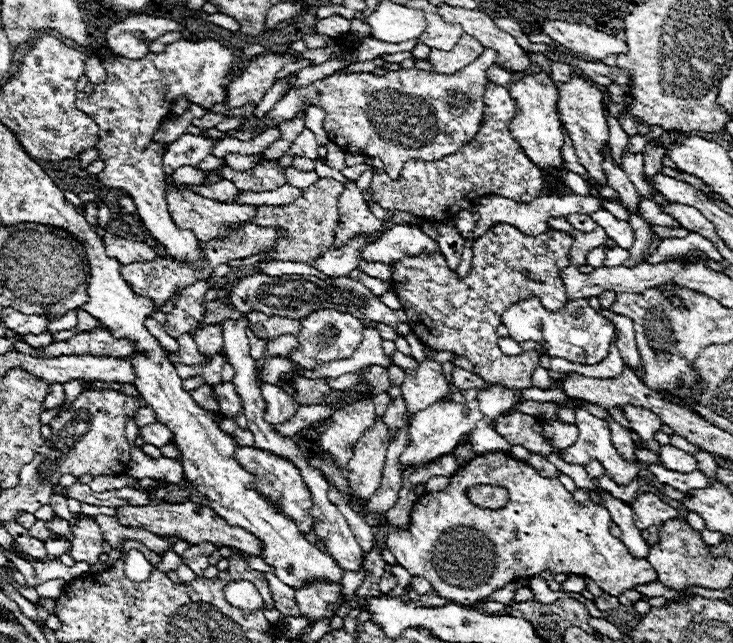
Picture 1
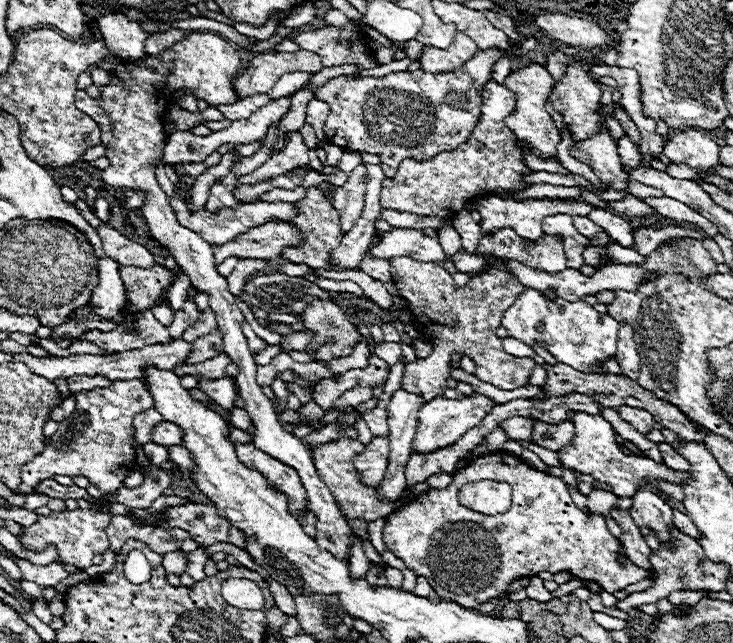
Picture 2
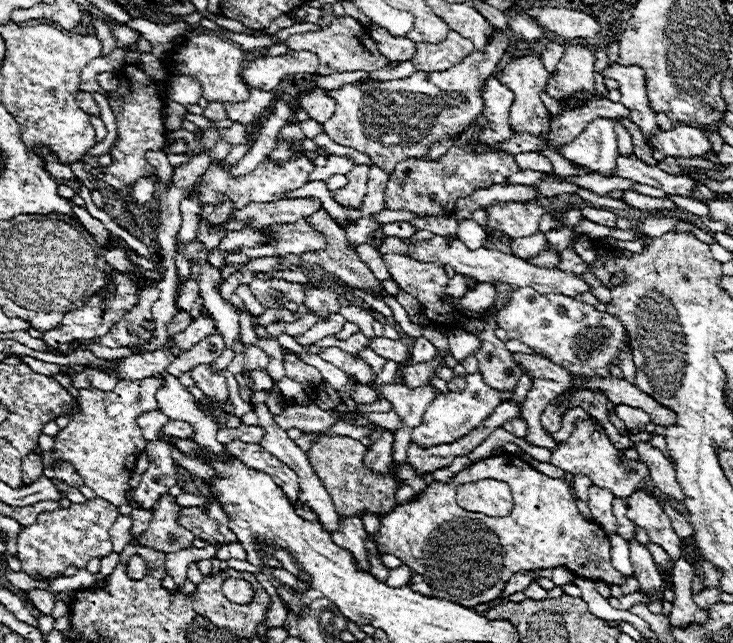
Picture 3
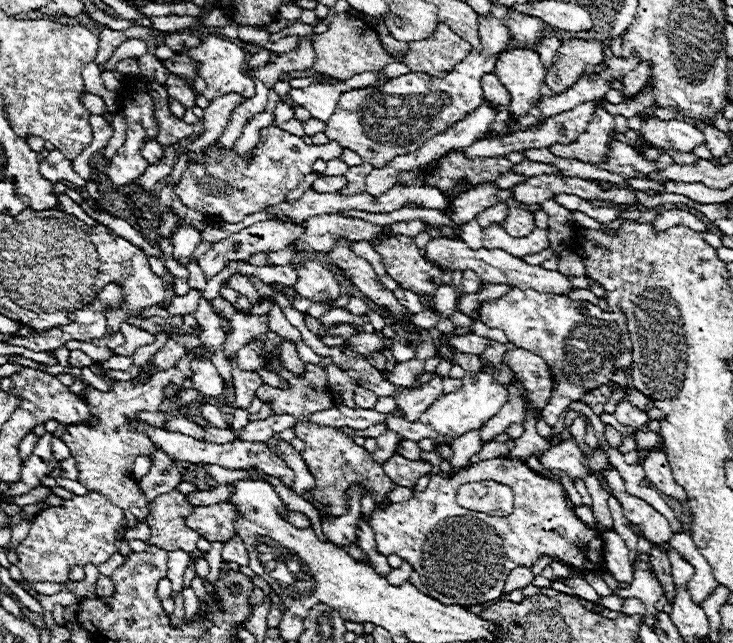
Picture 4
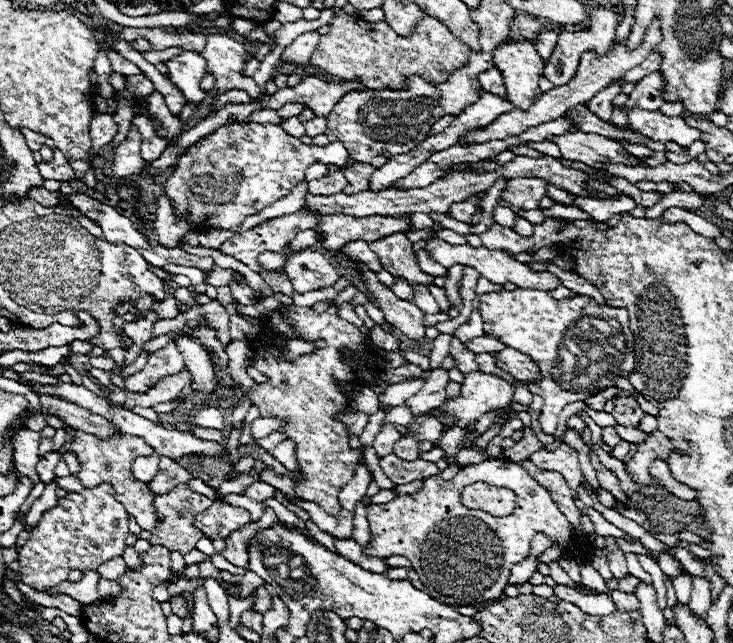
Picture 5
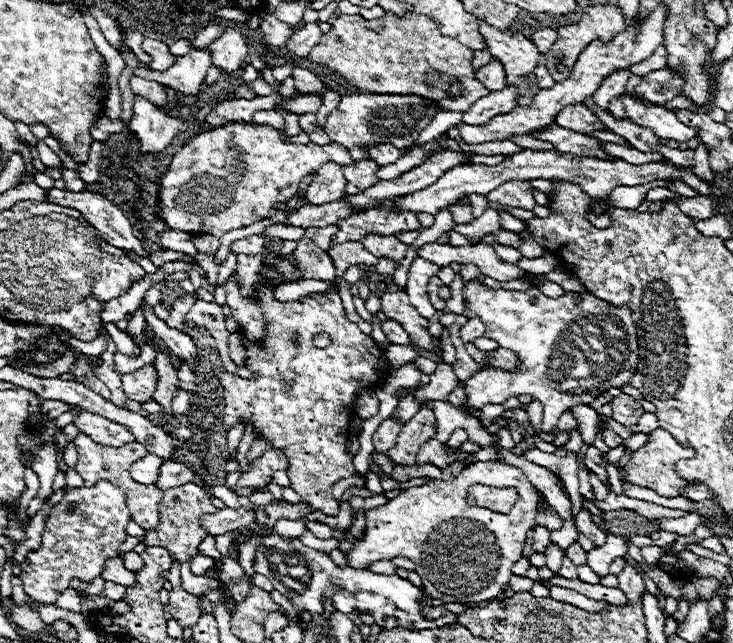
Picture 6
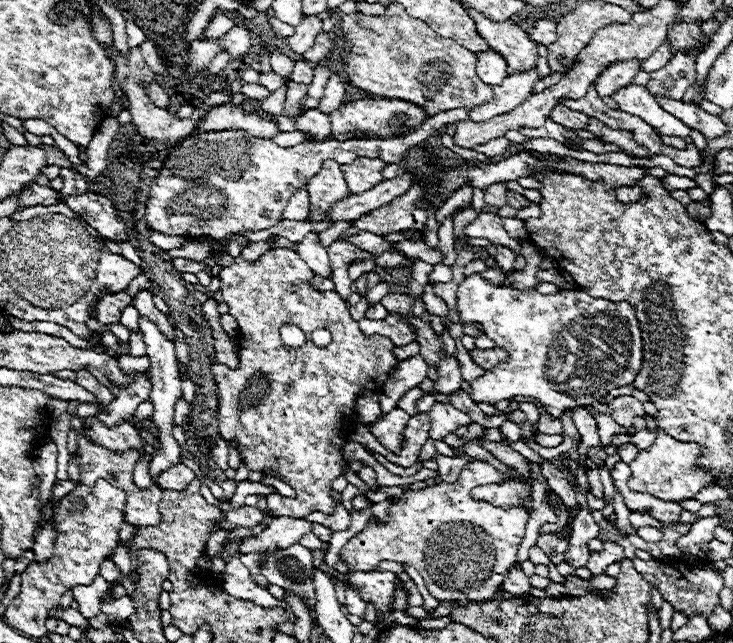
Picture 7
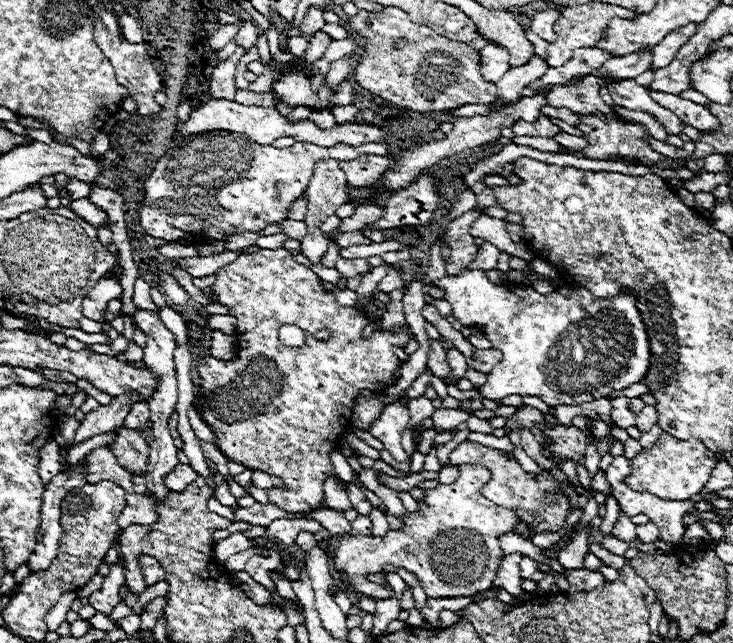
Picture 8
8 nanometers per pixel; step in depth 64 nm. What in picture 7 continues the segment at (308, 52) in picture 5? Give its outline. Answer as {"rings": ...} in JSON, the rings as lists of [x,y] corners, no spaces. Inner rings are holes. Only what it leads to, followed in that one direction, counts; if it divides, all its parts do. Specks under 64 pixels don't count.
{"rings":[[[312,14],[302,18],[302,22],[296,26],[296,34],[288,38],[288,46],[296,52],[296,54],[304,54],[306,50],[310,50],[310,46],[314,44],[314,36],[322,32],[322,18]]]}

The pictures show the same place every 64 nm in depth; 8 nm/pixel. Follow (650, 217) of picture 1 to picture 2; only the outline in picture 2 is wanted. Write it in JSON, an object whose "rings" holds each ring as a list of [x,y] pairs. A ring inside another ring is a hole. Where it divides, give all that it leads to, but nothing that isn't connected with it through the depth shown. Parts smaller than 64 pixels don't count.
{"rings":[[[626,196],[624,200],[618,200],[618,202],[606,202],[610,208],[614,208],[616,212],[622,212],[622,214],[628,214],[628,216],[654,216],[654,218],[662,218],[658,216],[652,208],[648,208],[644,202],[636,200],[634,196]]]}

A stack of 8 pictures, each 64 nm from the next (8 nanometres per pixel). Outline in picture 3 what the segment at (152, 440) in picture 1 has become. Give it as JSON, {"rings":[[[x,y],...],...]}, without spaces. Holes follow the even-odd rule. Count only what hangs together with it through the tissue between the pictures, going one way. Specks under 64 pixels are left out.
{"rings":[[[168,420],[164,424],[164,428],[160,430],[160,436],[174,436],[174,438],[190,438],[194,434],[194,428],[188,422],[180,422],[180,420]]]}

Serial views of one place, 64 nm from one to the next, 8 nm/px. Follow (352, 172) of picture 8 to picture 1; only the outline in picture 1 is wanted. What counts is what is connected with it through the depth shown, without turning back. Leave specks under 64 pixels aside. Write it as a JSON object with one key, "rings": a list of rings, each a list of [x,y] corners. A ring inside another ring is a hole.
{"rings":[[[350,180],[348,184],[344,184],[344,192],[338,196],[338,220],[340,224],[336,226],[336,240],[334,240],[334,246],[332,248],[338,248],[338,246],[344,246],[346,238],[352,238],[354,234],[372,234],[372,232],[384,232],[384,222],[378,220],[366,206],[364,194],[360,192],[360,188],[356,186],[354,180]]]}

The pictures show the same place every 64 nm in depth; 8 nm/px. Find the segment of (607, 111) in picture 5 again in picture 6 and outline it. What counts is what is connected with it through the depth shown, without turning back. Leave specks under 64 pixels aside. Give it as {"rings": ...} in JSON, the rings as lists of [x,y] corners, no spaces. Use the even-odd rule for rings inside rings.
{"rings":[[[630,68],[614,70],[610,76],[604,78],[600,88],[594,92],[594,102],[598,102],[598,106],[606,108],[612,98],[618,98],[618,94],[622,94],[622,90],[624,90],[624,86],[626,86],[630,76],[632,76]]]}

